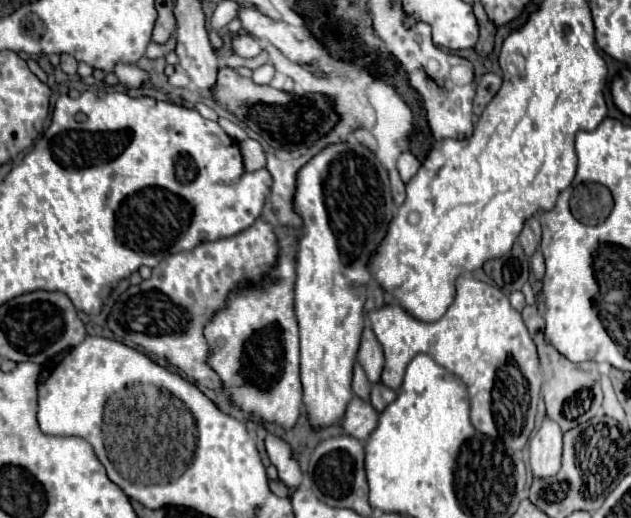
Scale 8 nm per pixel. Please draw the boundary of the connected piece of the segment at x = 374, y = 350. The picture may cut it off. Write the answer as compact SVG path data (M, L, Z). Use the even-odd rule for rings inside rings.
M366 327L362 333L362 341L360 341L360 349L358 349L358 363L364 367L370 383L380 381L382 367L384 367L384 355L382 355L382 347L376 341L370 327Z

